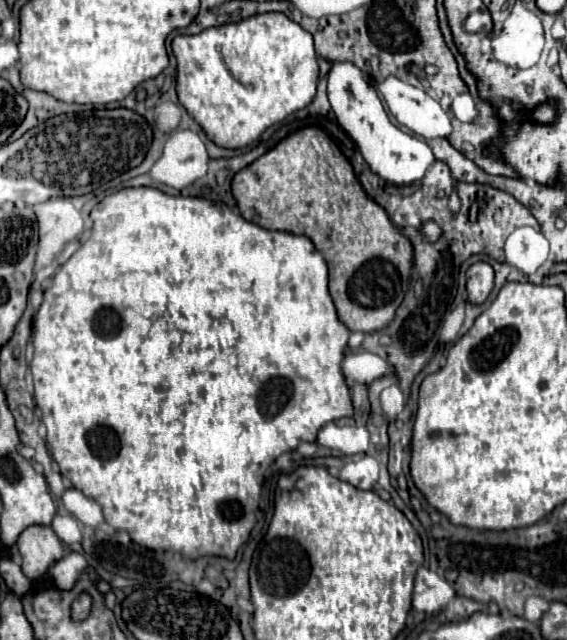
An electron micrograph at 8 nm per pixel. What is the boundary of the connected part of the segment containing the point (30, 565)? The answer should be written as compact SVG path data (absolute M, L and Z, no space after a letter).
M43 525L27 527L17 541L17 549L23 557L21 569L25 575L43 575L47 565L53 565L65 553L63 543L53 529Z

